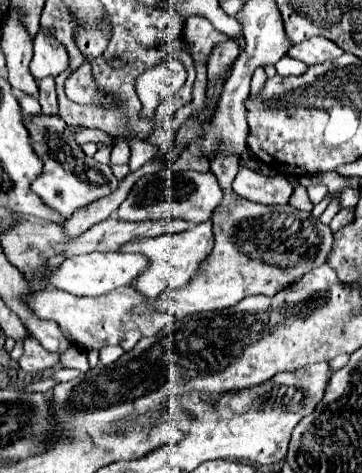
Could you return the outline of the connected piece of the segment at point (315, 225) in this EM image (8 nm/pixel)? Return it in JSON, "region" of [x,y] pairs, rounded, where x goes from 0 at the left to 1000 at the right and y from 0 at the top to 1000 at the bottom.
{"region":[[[597,334],[580,342],[580,359],[619,402],[619,419],[586,457],[591,524],[586,537],[564,545],[558,571],[547,571],[530,596],[503,605],[503,613],[453,613],[431,634],[398,634],[365,655],[365,664],[475,655],[475,664],[508,668],[530,660],[635,651],[680,626],[757,626],[807,596],[829,592],[834,579],[901,554],[923,507],[917,486],[856,448],[818,444],[801,431],[729,436],[669,423],[641,402],[641,372],[652,368],[652,355],[652,334]]]}

